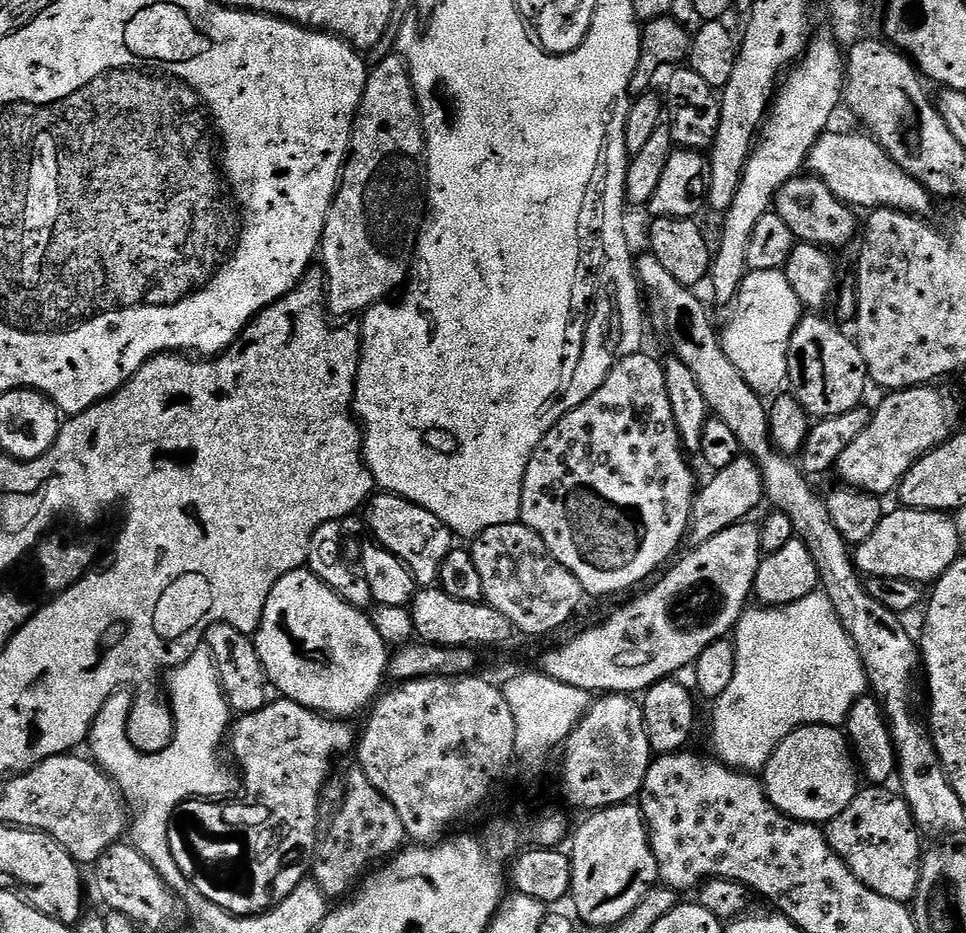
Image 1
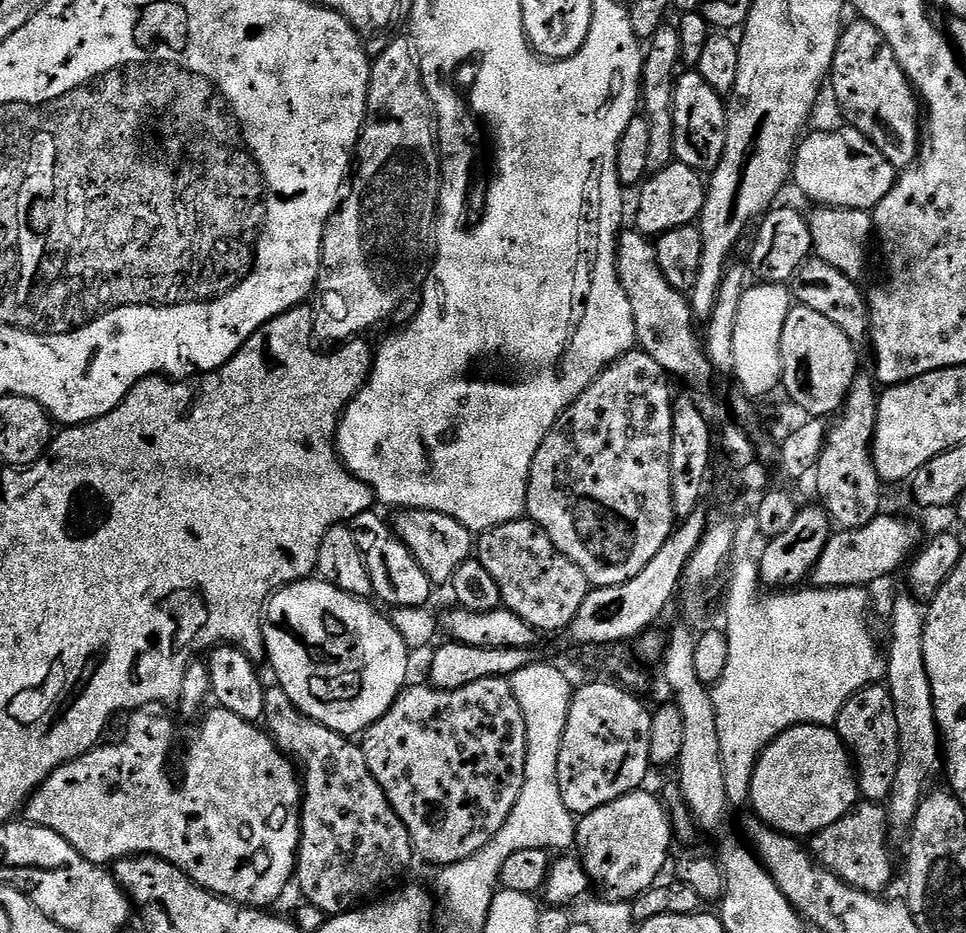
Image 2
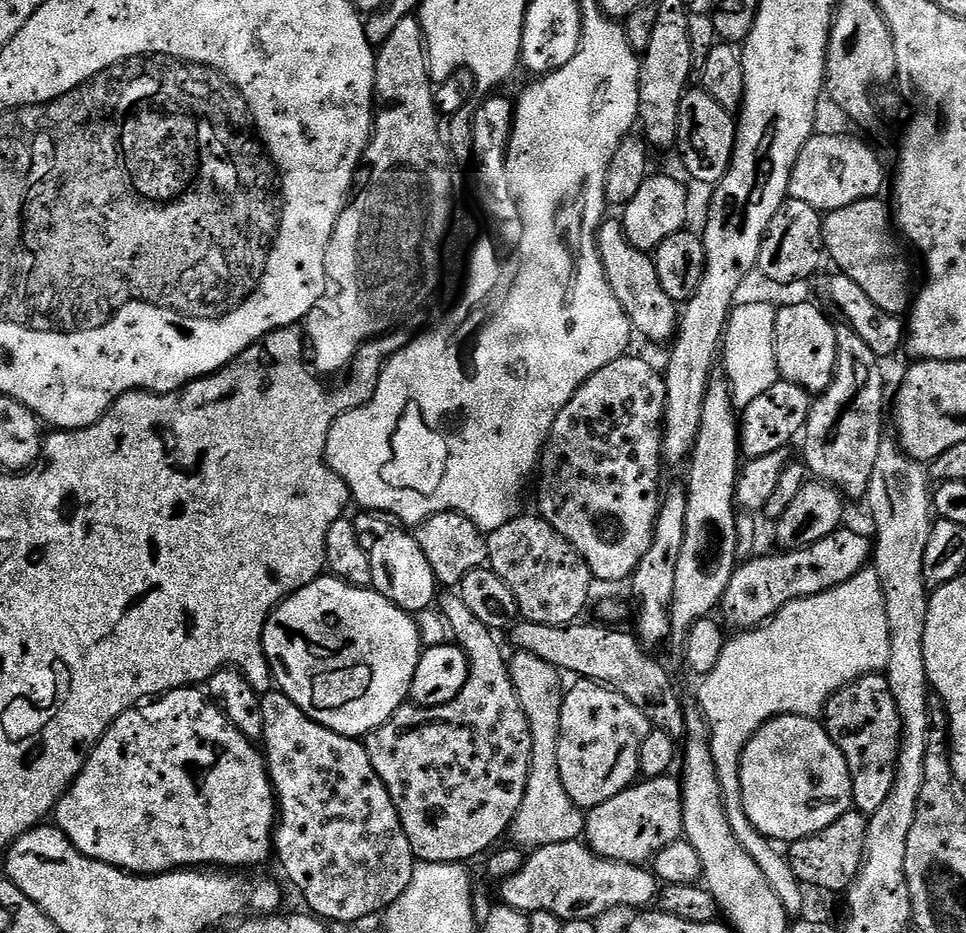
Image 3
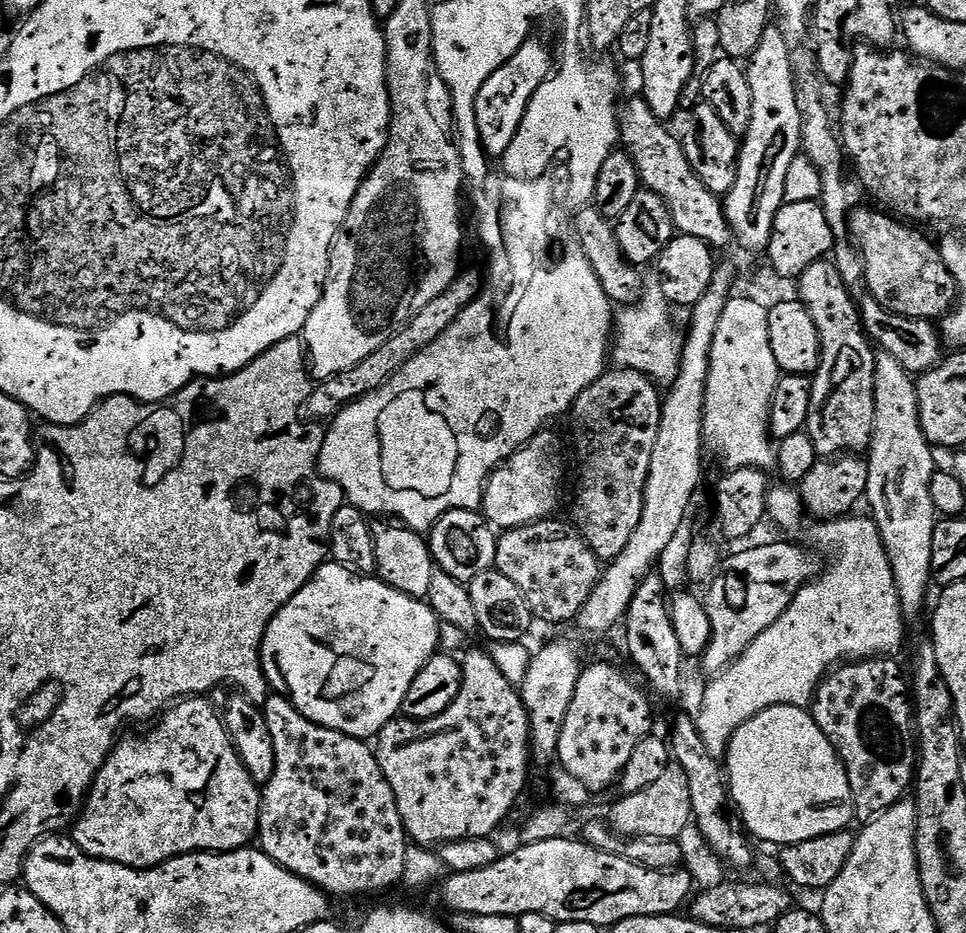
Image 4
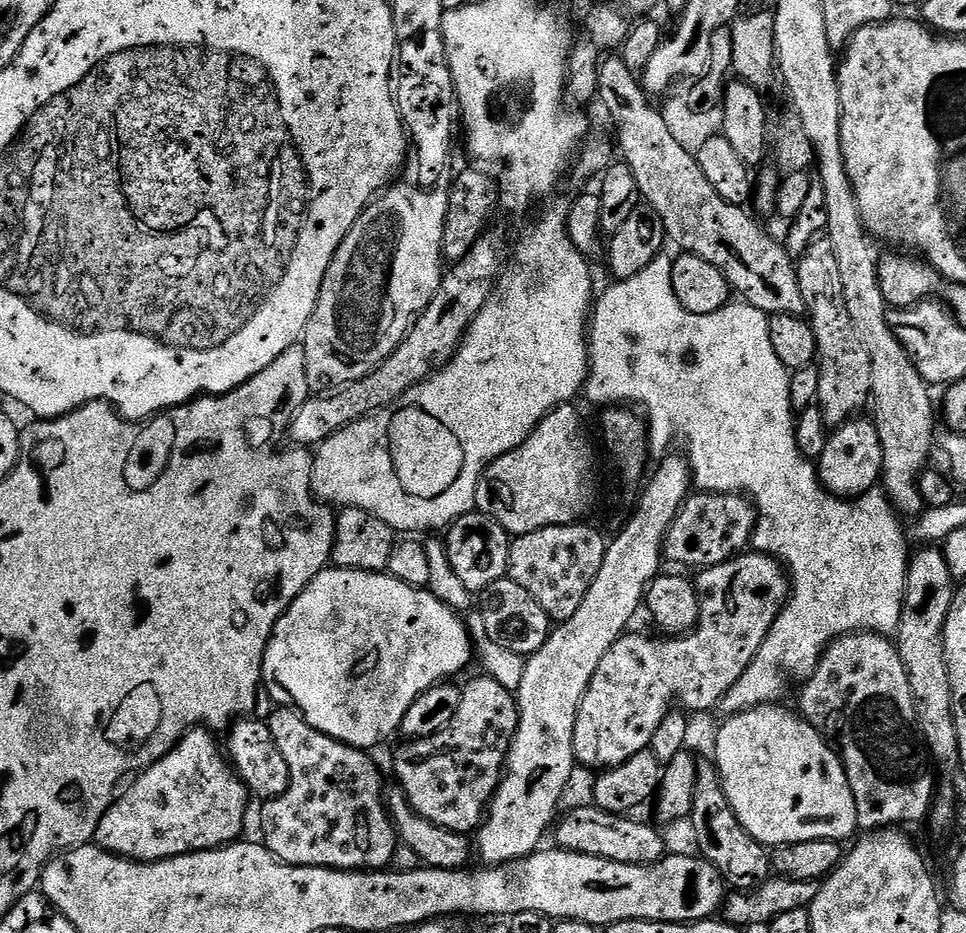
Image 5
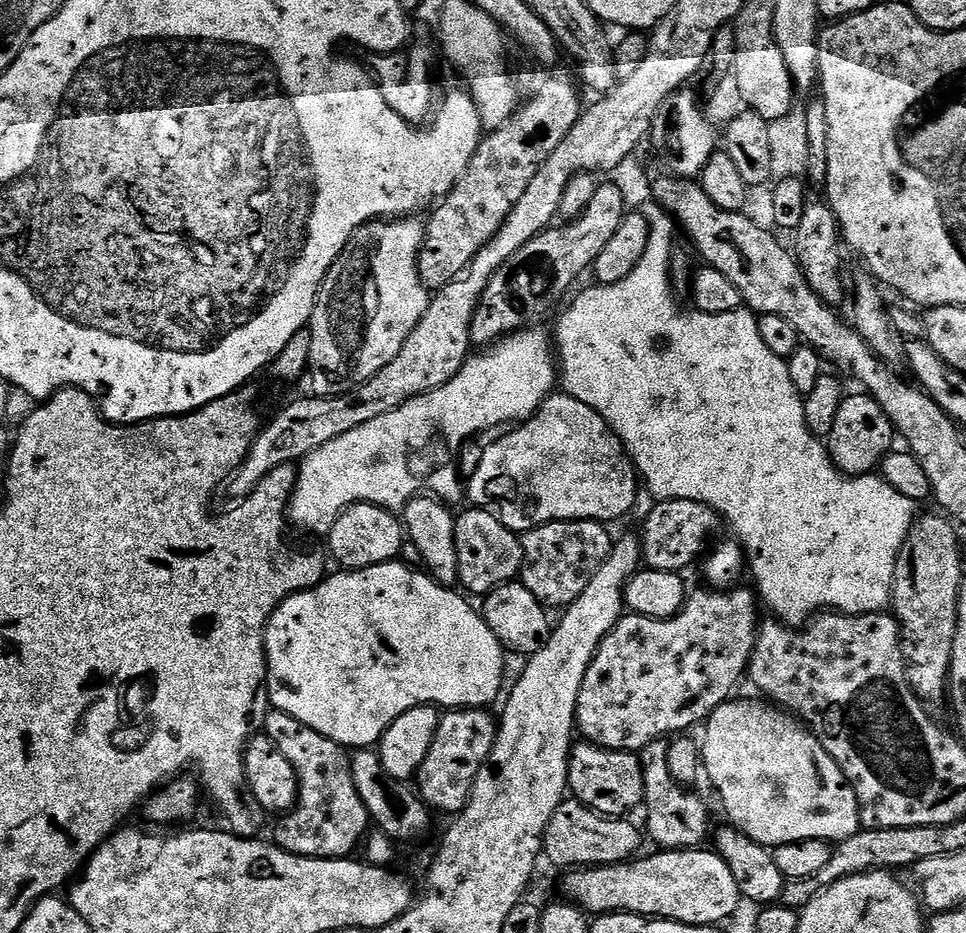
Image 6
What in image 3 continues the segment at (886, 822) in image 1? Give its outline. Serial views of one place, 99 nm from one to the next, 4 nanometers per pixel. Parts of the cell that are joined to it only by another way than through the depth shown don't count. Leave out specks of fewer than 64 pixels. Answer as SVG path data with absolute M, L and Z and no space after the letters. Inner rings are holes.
M850 810L842 814L826 830L801 840L793 840L787 845L786 859L790 862L790 870L798 877L801 885L809 889L821 888L824 892L847 893L852 881L860 873L864 861L864 847L868 833L868 816L865 813Z

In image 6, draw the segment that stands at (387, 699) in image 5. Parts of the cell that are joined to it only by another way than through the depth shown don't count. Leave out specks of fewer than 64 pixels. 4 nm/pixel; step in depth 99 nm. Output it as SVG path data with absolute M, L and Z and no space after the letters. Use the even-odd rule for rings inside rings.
M403 562L379 564L369 568L337 571L337 576L329 575L319 584L287 596L276 607L276 613L268 620L268 630L264 633L264 652L268 656L268 679L266 687L271 707L278 712L285 712L298 722L310 726L318 734L333 740L335 744L344 745L345 749L371 749L379 745L384 731L394 723L406 710L423 704L433 705L441 710L463 710L465 708L484 708L492 706L500 687L504 684L504 656L506 650L498 642L494 630L484 620L479 611L476 612L459 596L459 591L444 588L437 580L433 580L427 571L417 570Z

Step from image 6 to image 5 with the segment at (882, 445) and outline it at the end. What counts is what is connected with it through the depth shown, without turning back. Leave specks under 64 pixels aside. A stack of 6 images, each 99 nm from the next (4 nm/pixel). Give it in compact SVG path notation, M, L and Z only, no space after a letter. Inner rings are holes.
M849 418L833 427L825 442L825 449L818 459L822 486L836 496L851 498L875 489L881 483L884 471L884 451L878 430L871 419Z

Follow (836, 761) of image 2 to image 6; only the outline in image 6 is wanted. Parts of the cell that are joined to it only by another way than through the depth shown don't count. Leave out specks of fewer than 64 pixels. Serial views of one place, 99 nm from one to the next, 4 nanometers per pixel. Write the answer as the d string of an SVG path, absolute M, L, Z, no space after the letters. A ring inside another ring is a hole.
M729 699L727 704L715 708L702 728L702 731L704 731L704 740L702 739L702 768L706 776L708 772L709 778L712 779L712 784L716 787L716 792L720 795L720 800L724 803L724 808L728 811L729 818L732 819L729 821L739 828L744 835L750 837L751 840L757 840L759 844L765 846L793 844L803 840L839 842L850 838L855 832L861 831L860 807L856 801L854 790L850 786L848 779L842 774L838 762L834 762L834 758L830 754L826 754L826 750L818 742L818 738L813 736L811 731L799 719L793 718L787 711L773 706L763 699L760 699L761 701L736 699Z

